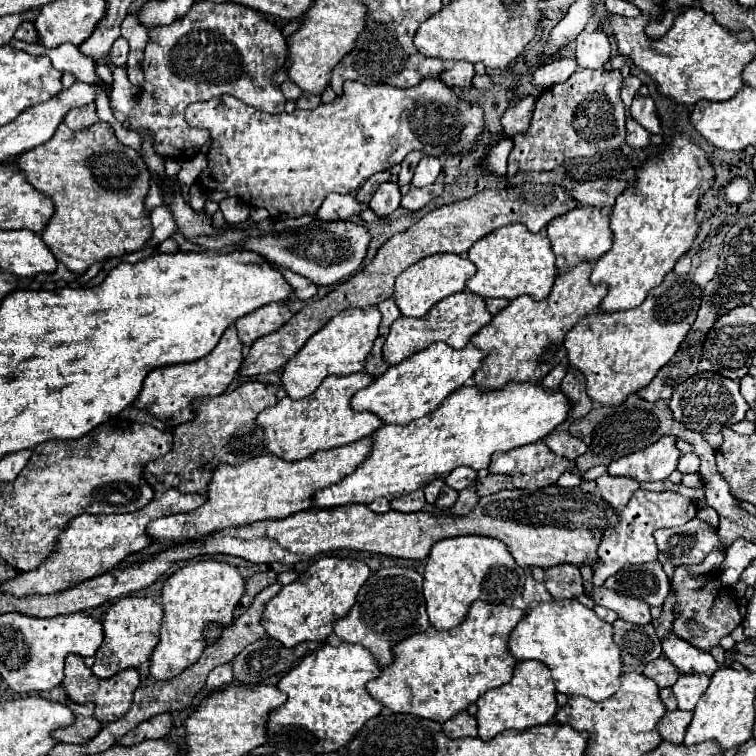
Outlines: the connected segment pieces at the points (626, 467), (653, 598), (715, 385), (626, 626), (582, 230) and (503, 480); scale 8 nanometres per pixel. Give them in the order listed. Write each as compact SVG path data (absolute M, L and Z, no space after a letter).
M665 436L653 446L623 456L609 464L607 472L611 476L627 476L637 482L653 482L667 480L671 472L677 468L679 450L675 448L675 438Z
M657 560L639 566L625 566L623 570L607 578L603 586L619 594L639 598L649 606L661 606L671 590L669 578Z
M697 372L695 376L681 382L679 388L675 388L669 406L675 418L684 416L683 424L697 432L721 432L721 428L741 422L747 410L747 402L739 394L739 382L711 372Z
M623 620L613 622L613 642L621 650L625 666L647 664L661 656L661 642L651 624L639 626Z
M577 206L575 210L551 220L547 224L547 238L551 240L551 248L557 256L555 266L559 272L573 270L581 262L595 262L613 244L613 232L609 228L609 216L603 214L601 208L591 208L591 206Z
M489 474L487 478L479 480L477 484L477 492L479 496L489 496L489 494L495 494L503 488L509 488L511 486L511 480L509 476L503 476L503 474Z

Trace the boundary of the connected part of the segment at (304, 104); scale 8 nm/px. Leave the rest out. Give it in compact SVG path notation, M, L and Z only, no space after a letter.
M303 92L301 98L295 102L295 106L297 108L315 108L319 102L321 102L319 94L307 94L307 92Z

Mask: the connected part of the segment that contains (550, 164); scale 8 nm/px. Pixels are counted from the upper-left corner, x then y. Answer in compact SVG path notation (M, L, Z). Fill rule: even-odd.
M583 70L571 74L571 78L563 84L549 86L537 96L537 104L533 110L531 124L525 132L513 136L513 150L509 154L509 170L507 178L513 178L519 172L541 172L553 170L561 166L569 158L579 156L595 156L597 152L615 150L625 142L625 106L619 98L619 90L623 84L623 76L619 70Z

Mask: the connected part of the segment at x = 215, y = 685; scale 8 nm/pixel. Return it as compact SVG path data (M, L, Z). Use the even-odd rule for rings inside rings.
M223 664L223 666L217 666L215 670L211 670L211 674L207 676L207 690L213 692L213 690L219 690L223 688L225 684L233 682L233 668L231 664Z

